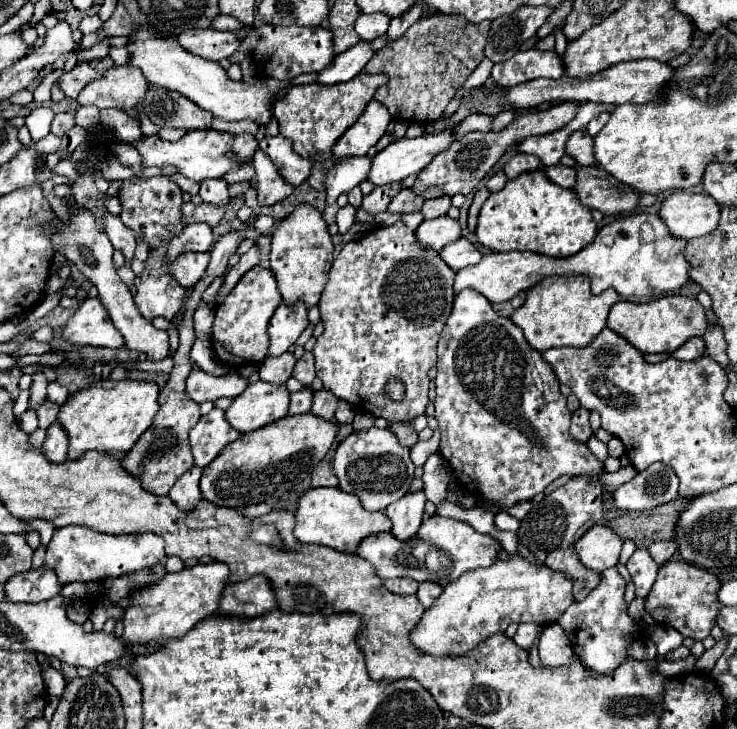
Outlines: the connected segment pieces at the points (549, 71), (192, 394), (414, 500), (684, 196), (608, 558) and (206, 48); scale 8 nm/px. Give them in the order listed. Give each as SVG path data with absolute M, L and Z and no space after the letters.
M528 49L516 53L512 59L496 63L492 77L500 87L514 87L538 77L560 79L564 75L562 57L556 51Z
M192 369L186 381L186 393L192 401L216 401L218 397L236 397L248 387L248 381L236 373L214 377L202 369Z
M414 491L414 493L406 493L394 505L386 507L384 513L390 517L392 533L398 539L406 541L412 535L416 535L422 523L422 515L424 515L424 503L426 503L424 491Z
M674 191L662 201L658 217L674 237L688 241L716 229L718 205L708 193Z
M594 525L575 543L581 563L600 573L618 563L620 549L622 539L612 529L606 529L606 525Z
M184 29L178 33L178 43L204 59L222 61L238 51L238 37L234 33L218 33L214 29Z

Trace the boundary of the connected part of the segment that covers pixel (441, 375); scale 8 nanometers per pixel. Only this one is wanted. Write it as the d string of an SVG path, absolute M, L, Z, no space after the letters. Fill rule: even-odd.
M464 289L462 293L456 295L452 313L450 313L450 317L448 317L448 321L444 325L442 335L440 335L440 341L438 341L438 375L436 375L436 399L434 399L434 405L436 405L436 419L438 419L440 435L442 435L442 439L440 439L440 455L450 463L452 473L454 473L458 485L464 491L482 497L488 505L492 505L494 513L506 511L506 509L514 507L520 501L530 501L534 495L542 493L554 479L562 477L562 475L570 475L570 477L574 477L574 475L586 475L586 473L600 475L602 469L604 469L604 465L594 459L594 455L590 453L590 449L584 443L572 441L572 437L568 433L572 413L566 407L566 397L560 393L558 379L554 377L554 371L550 369L550 365L546 365L546 361L542 359L542 355L536 349L530 349L530 345L526 343L526 339L522 335L522 329L518 329L510 319L500 317L490 307L490 301L486 301L486 297L482 297L482 293L474 293L474 289Z

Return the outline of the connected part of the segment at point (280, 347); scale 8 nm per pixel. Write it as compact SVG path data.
M298 301L298 305L286 305L280 303L276 313L270 319L268 335L270 335L270 349L268 355L282 355L296 343L296 339L302 335L302 331L308 327L306 317L306 305Z

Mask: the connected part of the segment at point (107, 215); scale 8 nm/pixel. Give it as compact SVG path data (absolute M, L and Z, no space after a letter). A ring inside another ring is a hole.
M110 211L102 213L100 223L104 225L104 231L108 233L114 249L120 249L126 257L126 261L134 259L134 249L136 249L136 241L134 241L134 233L130 229L126 229L120 221L118 215L112 215Z

